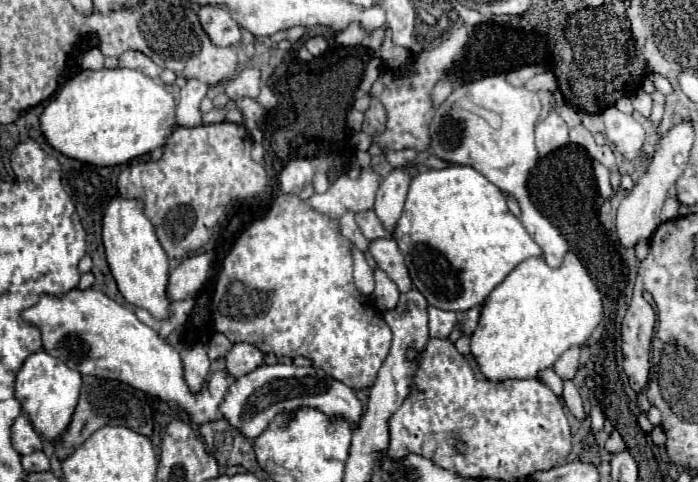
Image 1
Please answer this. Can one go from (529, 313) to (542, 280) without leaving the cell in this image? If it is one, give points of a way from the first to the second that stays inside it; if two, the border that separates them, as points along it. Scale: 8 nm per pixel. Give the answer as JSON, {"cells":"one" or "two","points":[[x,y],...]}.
{"cells":"one","points":[[531,295]]}

